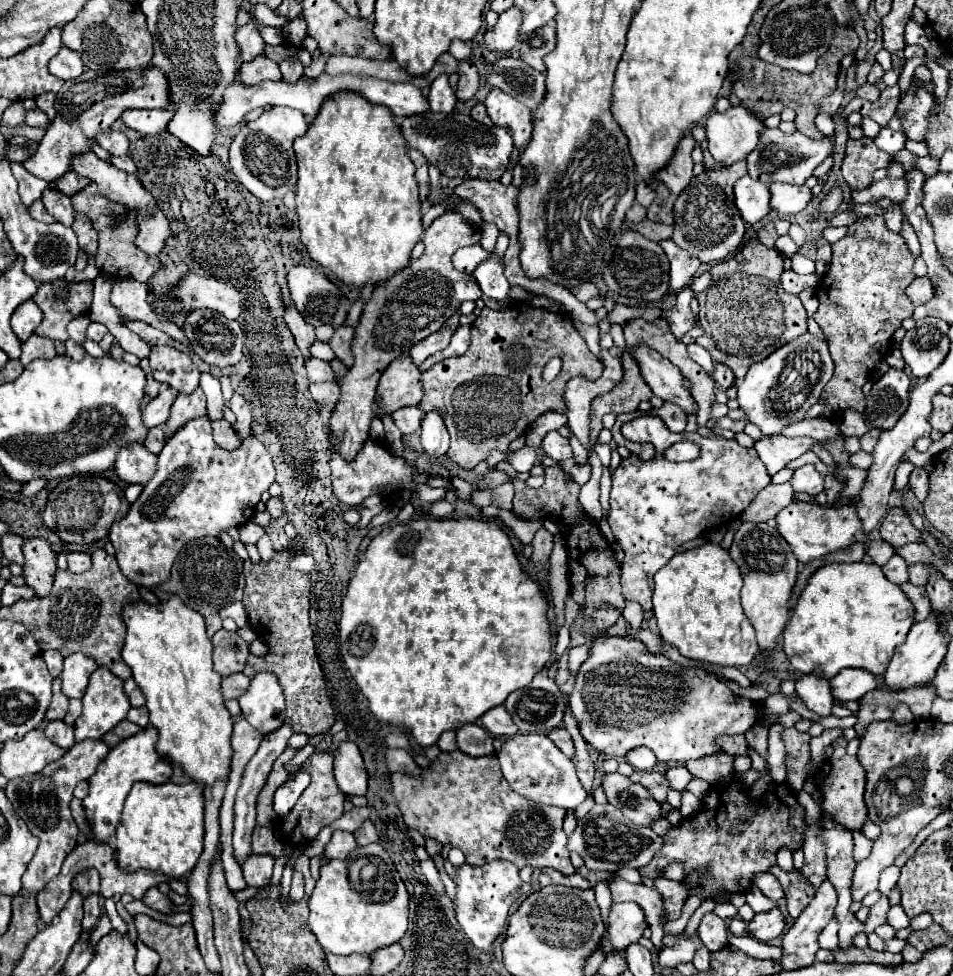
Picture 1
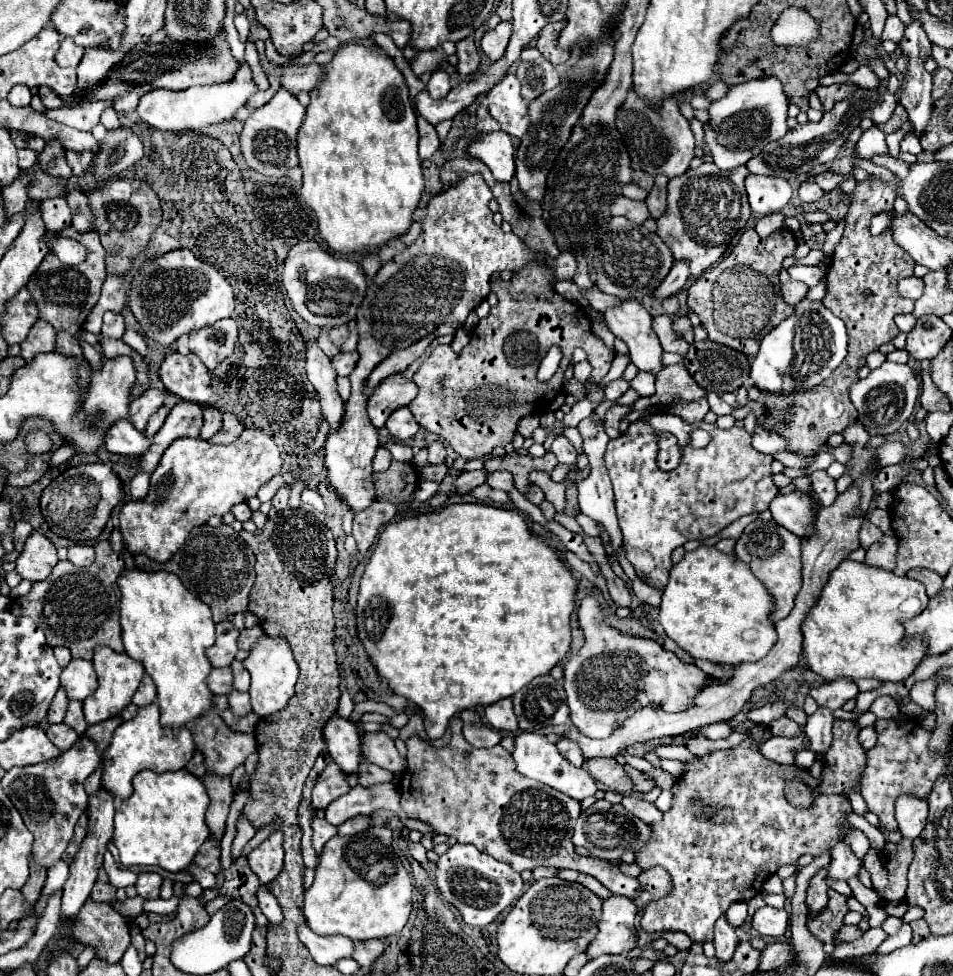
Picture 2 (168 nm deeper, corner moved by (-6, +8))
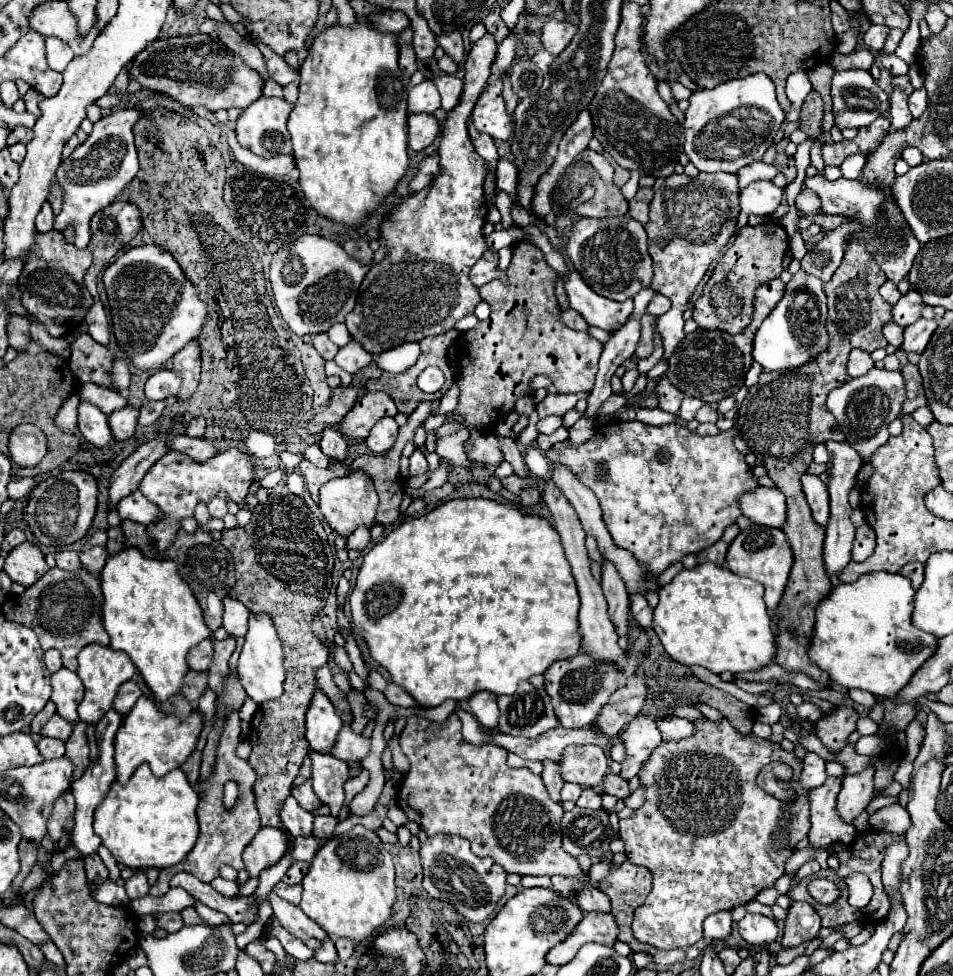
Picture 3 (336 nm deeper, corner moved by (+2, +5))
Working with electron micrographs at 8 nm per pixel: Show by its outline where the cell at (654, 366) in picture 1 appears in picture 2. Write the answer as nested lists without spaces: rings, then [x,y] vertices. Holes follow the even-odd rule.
[[[616,301],[614,307],[604,311],[604,319],[610,331],[628,345],[630,361],[640,371],[650,371],[656,375],[662,369],[662,347],[652,331],[652,317],[638,301]]]

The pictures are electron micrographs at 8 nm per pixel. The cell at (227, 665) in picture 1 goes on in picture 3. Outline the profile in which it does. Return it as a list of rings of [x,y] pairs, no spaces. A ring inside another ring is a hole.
[[[214,636],[202,640],[196,648],[190,650],[190,656],[186,658],[190,668],[192,670],[208,670],[210,668],[210,662],[212,662],[212,656],[214,656]]]

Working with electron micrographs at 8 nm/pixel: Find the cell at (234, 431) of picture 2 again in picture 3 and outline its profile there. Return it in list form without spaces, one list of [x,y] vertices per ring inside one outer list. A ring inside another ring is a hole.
[[[176,436],[170,442],[170,450],[178,450],[178,452],[184,452],[198,462],[206,462],[208,458],[212,458],[216,454],[216,444],[214,444],[214,440],[208,440],[208,438]]]

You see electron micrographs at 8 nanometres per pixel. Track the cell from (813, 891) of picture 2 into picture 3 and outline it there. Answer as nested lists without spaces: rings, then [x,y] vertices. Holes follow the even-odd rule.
[[[794,902],[788,910],[786,928],[782,934],[782,946],[798,946],[802,942],[808,942],[818,936],[820,930],[820,916],[808,902]]]

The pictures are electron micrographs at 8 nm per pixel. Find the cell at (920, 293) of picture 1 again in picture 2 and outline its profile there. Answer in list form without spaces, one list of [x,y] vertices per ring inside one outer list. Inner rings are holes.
[[[906,277],[906,279],[900,279],[898,281],[898,293],[902,297],[908,297],[908,299],[918,299],[924,291],[924,285],[922,285],[922,279],[918,277]]]

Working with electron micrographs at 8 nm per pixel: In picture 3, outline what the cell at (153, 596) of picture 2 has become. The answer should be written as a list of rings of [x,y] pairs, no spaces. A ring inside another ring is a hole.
[[[136,548],[122,550],[106,560],[102,592],[102,614],[104,628],[110,634],[110,648],[130,654],[158,706],[178,696],[182,680],[190,670],[186,656],[190,648],[210,636],[210,630],[204,624],[198,600],[194,600],[194,594],[178,576],[174,564],[170,560],[144,558]]]

